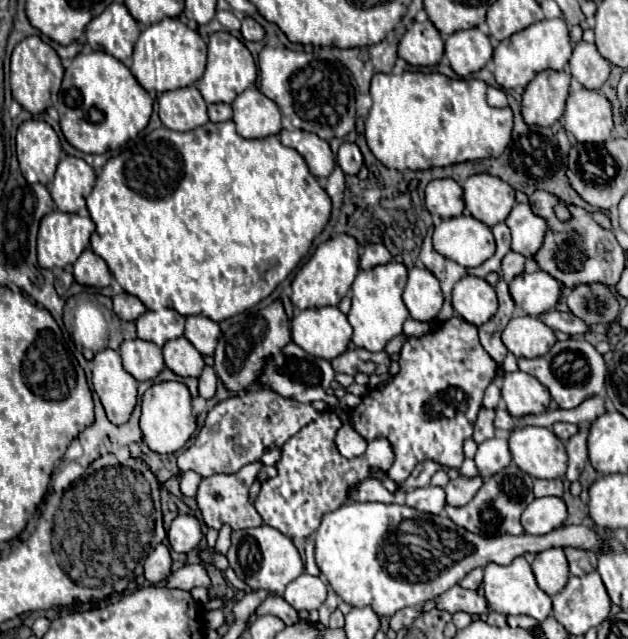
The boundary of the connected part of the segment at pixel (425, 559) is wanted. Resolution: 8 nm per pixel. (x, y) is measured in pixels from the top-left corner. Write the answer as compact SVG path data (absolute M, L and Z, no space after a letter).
M349 502L341 508L329 512L323 516L321 526L315 532L315 560L321 570L321 574L327 578L329 586L351 606L365 608L371 606L377 616L393 616L395 612L407 608L407 606L421 606L427 600L433 600L447 592L449 588L457 586L471 570L485 568L489 562L507 566L517 556L525 554L537 554L549 548L579 548L599 554L605 548L605 540L593 526L561 526L545 536L531 536L531 534L519 534L519 536L481 536L473 534L465 528L459 528L453 524L453 520L445 516L435 516L427 512L417 512L415 508L409 508L405 504L377 504L377 502Z

